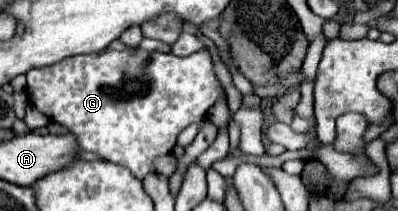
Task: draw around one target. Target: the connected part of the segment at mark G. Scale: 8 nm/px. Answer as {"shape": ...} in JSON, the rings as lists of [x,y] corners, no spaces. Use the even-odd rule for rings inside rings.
{"shape":[[[113,41],[107,49],[99,51],[99,53],[89,53],[89,55],[73,55],[69,59],[63,59],[61,63],[55,63],[55,65],[49,65],[49,67],[41,67],[41,69],[31,69],[27,73],[27,97],[29,97],[29,103],[33,107],[37,107],[43,115],[47,115],[51,121],[67,127],[75,137],[77,137],[77,143],[83,151],[91,151],[95,155],[99,155],[101,159],[105,161],[111,161],[111,163],[117,163],[117,165],[123,165],[127,169],[133,171],[133,175],[137,179],[145,179],[147,173],[153,171],[153,163],[155,159],[163,157],[163,155],[169,155],[177,143],[177,135],[193,125],[193,123],[199,123],[203,121],[207,109],[217,101],[221,93],[221,85],[219,81],[215,79],[215,73],[213,73],[213,63],[211,63],[211,55],[207,49],[203,49],[201,53],[193,53],[189,57],[177,57],[173,53],[159,53],[159,51],[145,51],[141,47],[127,47],[123,45],[121,41]]]}

